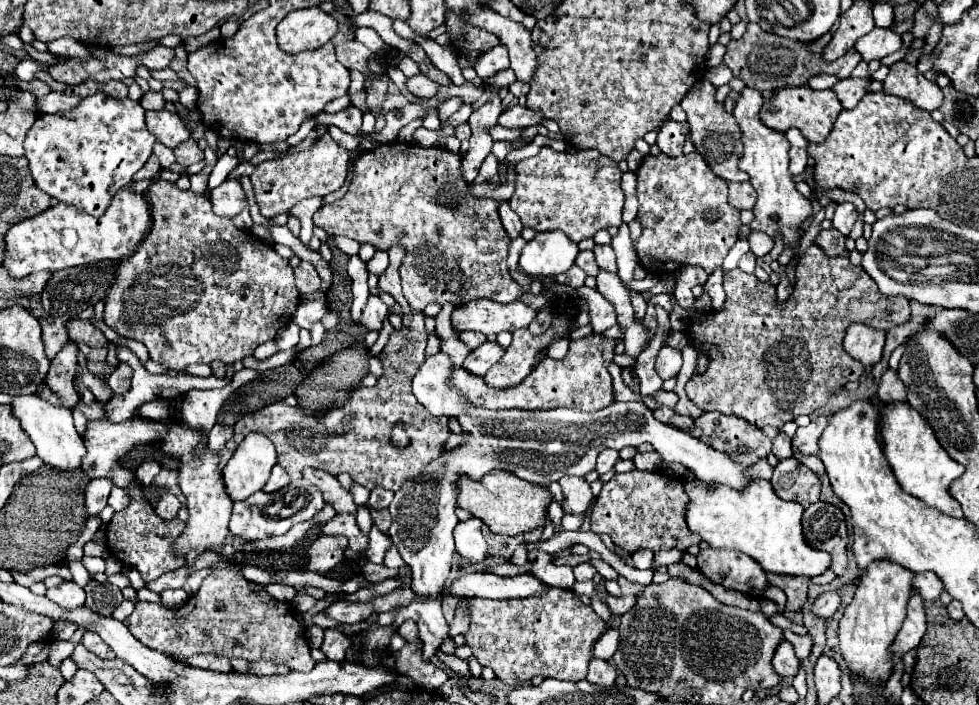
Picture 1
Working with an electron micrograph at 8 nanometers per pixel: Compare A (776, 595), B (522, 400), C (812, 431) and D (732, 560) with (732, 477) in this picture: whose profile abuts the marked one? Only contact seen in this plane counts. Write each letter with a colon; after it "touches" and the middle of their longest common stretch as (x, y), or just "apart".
A: apart
B: touches (517, 408)
C: apart
D: apart

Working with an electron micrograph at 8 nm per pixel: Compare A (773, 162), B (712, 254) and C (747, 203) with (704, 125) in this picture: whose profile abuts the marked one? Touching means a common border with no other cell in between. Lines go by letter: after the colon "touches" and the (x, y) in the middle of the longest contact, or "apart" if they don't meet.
A: touches (743, 147)
B: touches (710, 167)
C: touches (738, 181)

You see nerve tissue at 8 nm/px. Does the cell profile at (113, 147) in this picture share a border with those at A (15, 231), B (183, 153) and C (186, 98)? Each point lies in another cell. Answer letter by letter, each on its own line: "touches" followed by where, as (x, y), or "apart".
A: touches (90, 213)
B: apart
C: apart

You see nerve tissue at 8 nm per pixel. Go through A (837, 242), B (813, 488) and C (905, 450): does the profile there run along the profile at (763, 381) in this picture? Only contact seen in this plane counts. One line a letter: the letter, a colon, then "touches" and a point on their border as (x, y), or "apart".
A: touches (825, 250)
B: apart
C: apart

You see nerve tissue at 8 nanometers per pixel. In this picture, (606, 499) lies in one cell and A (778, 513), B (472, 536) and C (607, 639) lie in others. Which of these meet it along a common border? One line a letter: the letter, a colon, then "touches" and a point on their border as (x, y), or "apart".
A: touches (686, 511)
B: apart
C: apart

